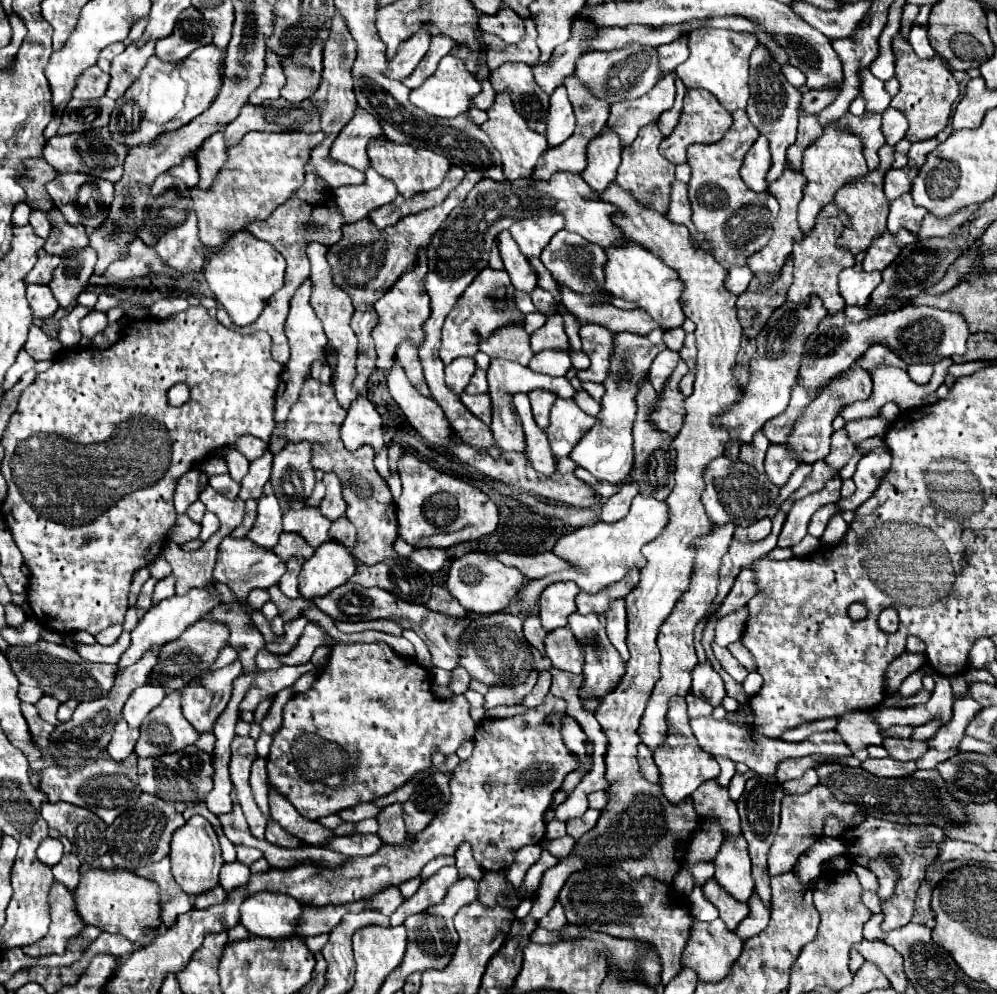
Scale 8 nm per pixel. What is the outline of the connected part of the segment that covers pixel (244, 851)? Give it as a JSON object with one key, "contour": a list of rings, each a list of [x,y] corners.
{"contour":[[[238,846],[238,860],[242,862],[242,864],[246,864],[246,866],[250,866],[252,862],[256,862],[258,858],[262,858],[262,854],[260,854],[260,850],[256,850],[256,848],[248,848],[248,846]]]}

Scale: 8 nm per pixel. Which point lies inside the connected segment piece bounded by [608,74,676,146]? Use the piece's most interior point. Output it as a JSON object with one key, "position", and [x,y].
{"position":[626,118]}

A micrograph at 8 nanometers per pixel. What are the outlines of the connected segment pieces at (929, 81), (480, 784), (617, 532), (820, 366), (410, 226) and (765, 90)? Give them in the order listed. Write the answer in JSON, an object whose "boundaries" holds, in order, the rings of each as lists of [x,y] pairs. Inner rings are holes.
{"boundaries":[[[[896,34],[892,46],[894,46],[894,56],[896,56],[896,78],[900,82],[900,90],[892,98],[890,106],[900,110],[908,118],[910,128],[908,128],[906,138],[910,142],[934,138],[948,124],[950,108],[960,94],[958,82],[954,80],[952,72],[948,70],[948,66],[942,62],[940,56],[934,56],[928,60],[916,58],[912,46],[906,42],[906,38],[902,34]]],[[[548,694],[544,704],[522,716],[480,722],[474,736],[472,758],[460,762],[452,774],[450,802],[436,814],[424,832],[416,838],[408,838],[406,846],[382,844],[376,854],[350,858],[340,868],[324,870],[300,864],[290,870],[278,870],[274,876],[276,892],[294,896],[302,906],[348,904],[360,898],[370,898],[388,886],[398,886],[404,880],[418,876],[430,860],[438,856],[454,856],[462,842],[472,844],[472,854],[484,870],[506,870],[520,848],[542,842],[546,834],[544,814],[552,804],[552,796],[560,788],[564,776],[578,766],[576,758],[570,756],[562,742],[560,726],[546,724],[550,714],[564,714],[564,710],[566,702]],[[488,778],[492,782],[490,792],[484,790]]],[[[638,494],[632,500],[630,512],[626,518],[614,522],[614,524],[606,524],[606,522],[596,522],[584,528],[578,528],[570,534],[564,534],[556,546],[554,546],[554,554],[558,554],[560,558],[568,560],[574,564],[572,570],[560,572],[560,574],[552,574],[546,576],[542,580],[530,580],[526,582],[526,586],[522,588],[522,610],[530,612],[534,608],[534,604],[538,602],[540,592],[550,584],[550,582],[558,582],[558,580],[572,580],[578,584],[578,588],[582,592],[588,594],[596,594],[600,590],[604,590],[606,586],[610,586],[612,582],[620,582],[620,578],[628,576],[628,570],[632,568],[642,568],[646,564],[644,556],[642,556],[642,546],[646,546],[648,542],[652,542],[654,538],[658,538],[662,534],[662,530],[668,526],[668,502],[666,500],[656,500],[652,498],[652,494]],[[578,568],[586,568],[588,572],[584,576],[580,576],[580,572],[576,572]]],[[[910,304],[896,312],[880,314],[864,322],[848,322],[848,318],[844,318],[844,314],[838,312],[834,316],[826,316],[820,322],[816,334],[808,338],[808,348],[802,358],[798,382],[812,390],[820,390],[820,386],[826,386],[836,374],[848,370],[850,364],[856,358],[860,358],[860,354],[864,354],[870,344],[888,346],[906,364],[918,362],[934,364],[952,354],[964,354],[968,336],[970,336],[968,326],[960,314],[938,310],[932,306]]],[[[478,170],[466,172],[464,180],[448,194],[448,198],[434,208],[422,210],[418,214],[410,214],[404,216],[398,224],[388,226],[384,230],[378,230],[370,220],[362,220],[356,224],[346,224],[342,228],[342,238],[340,242],[332,244],[332,248],[328,248],[328,264],[332,264],[332,280],[336,286],[340,286],[340,290],[344,290],[350,298],[352,304],[356,306],[354,316],[352,316],[352,330],[358,338],[358,374],[354,380],[356,390],[360,392],[368,380],[368,376],[374,370],[374,362],[376,362],[376,352],[374,352],[374,340],[370,336],[372,326],[376,324],[376,312],[372,310],[372,304],[376,298],[380,298],[380,294],[384,290],[388,290],[392,286],[392,282],[396,282],[400,278],[402,272],[410,270],[416,262],[416,250],[420,246],[428,246],[432,234],[444,224],[444,220],[448,218],[448,214],[464,202],[466,194],[474,188],[474,184],[482,180],[482,174]]],[[[758,44],[750,56],[750,100],[748,100],[748,116],[756,130],[764,134],[770,142],[770,152],[772,152],[772,168],[768,172],[768,182],[776,180],[786,164],[786,150],[788,146],[796,140],[796,126],[798,126],[798,110],[800,110],[800,98],[802,92],[792,86],[784,74],[782,74],[782,64],[774,60],[770,50],[762,44]]]]}

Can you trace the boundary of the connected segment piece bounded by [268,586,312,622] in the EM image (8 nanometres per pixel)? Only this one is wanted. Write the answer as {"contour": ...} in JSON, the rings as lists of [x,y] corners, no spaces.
{"contour":[[[272,586],[268,592],[270,592],[270,600],[278,606],[280,614],[282,614],[282,618],[284,618],[286,622],[288,622],[290,618],[300,616],[300,612],[302,612],[304,608],[312,606],[312,602],[308,602],[308,600],[304,600],[304,598],[296,598],[296,600],[286,598],[278,586]]]}

